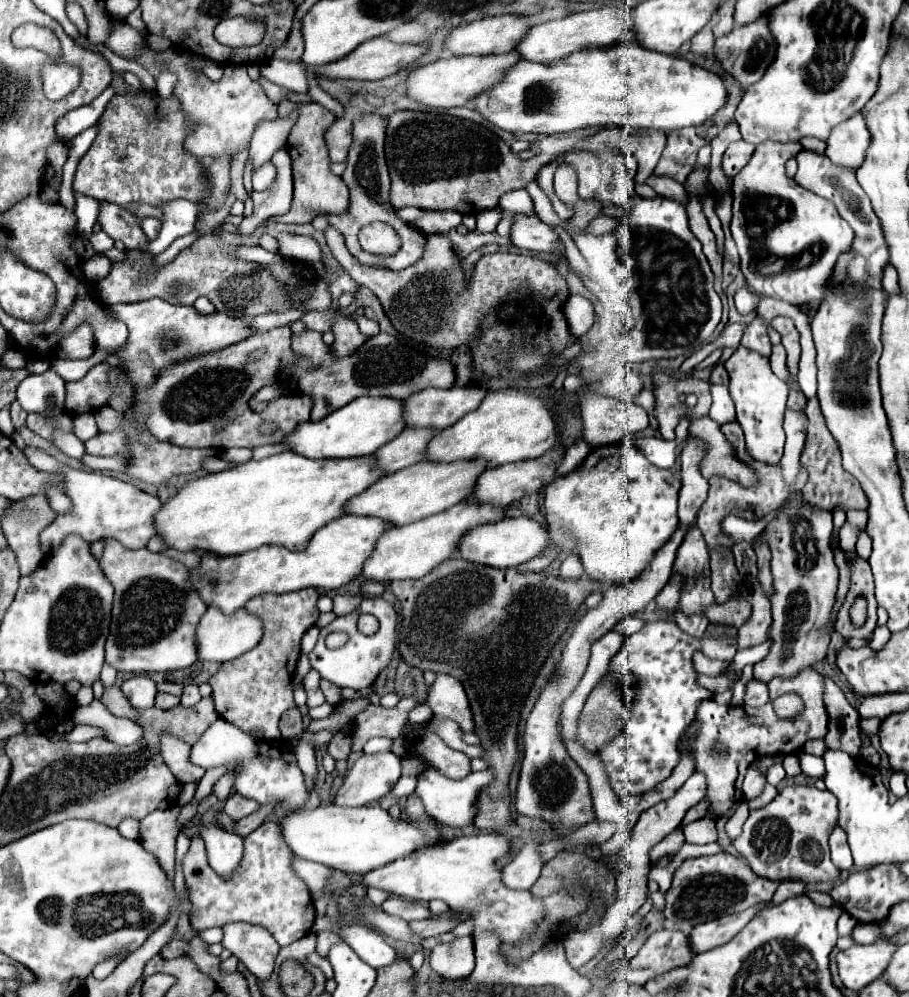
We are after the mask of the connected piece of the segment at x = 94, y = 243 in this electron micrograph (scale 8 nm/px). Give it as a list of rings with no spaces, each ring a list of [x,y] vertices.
[[[103,231],[93,233],[93,235],[89,237],[89,243],[91,243],[91,247],[95,249],[95,253],[103,253],[103,251],[113,249],[113,239],[109,239],[109,235],[105,235]]]

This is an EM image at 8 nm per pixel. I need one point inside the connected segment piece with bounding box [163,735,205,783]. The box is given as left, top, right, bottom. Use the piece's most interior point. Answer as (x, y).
(176, 754)

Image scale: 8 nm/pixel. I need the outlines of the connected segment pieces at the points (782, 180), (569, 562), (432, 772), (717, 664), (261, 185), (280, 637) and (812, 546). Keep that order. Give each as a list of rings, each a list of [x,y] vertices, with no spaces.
[[[777,141],[759,143],[755,147],[751,161],[731,179],[731,199],[733,199],[731,233],[741,255],[741,271],[747,279],[747,285],[763,297],[781,299],[791,305],[821,301],[825,297],[829,289],[825,283],[833,273],[833,263],[837,261],[837,255],[841,251],[849,249],[849,241],[853,241],[853,229],[839,217],[833,203],[799,187],[793,179],[785,175],[783,163],[795,157],[797,151],[801,151],[799,143],[777,143]]]
[[[569,555],[569,557],[561,563],[559,577],[561,577],[561,579],[579,579],[579,577],[583,577],[583,567],[581,567],[581,561],[577,559],[577,555]]]
[[[427,767],[421,775],[419,775],[419,785],[415,789],[415,793],[421,797],[423,805],[425,805],[425,811],[441,821],[441,823],[447,823],[451,827],[463,827],[463,825],[469,825],[473,823],[473,807],[475,807],[475,801],[477,801],[477,791],[481,791],[481,787],[489,785],[493,781],[493,773],[491,771],[479,771],[479,773],[469,773],[465,779],[449,779],[445,777],[443,773],[439,773],[437,769],[433,767]]]
[[[699,651],[699,655],[695,657],[695,667],[697,667],[697,673],[701,675],[719,675],[731,661],[717,661],[717,659],[709,659],[707,655],[703,655]]]
[[[265,163],[259,169],[253,171],[253,191],[265,191],[273,185],[277,171],[273,167],[273,163]]]
[[[299,589],[285,595],[265,593],[265,597],[257,595],[249,599],[245,609],[261,617],[265,625],[265,635],[257,647],[233,661],[223,663],[221,669],[209,679],[217,713],[225,721],[247,733],[255,729],[263,731],[265,739],[281,739],[279,719],[283,711],[295,705],[293,689],[289,687],[289,683],[301,655],[301,637],[311,625],[315,625],[319,617],[317,599],[319,593],[315,589]]]
[[[797,501],[787,503],[785,509],[765,525],[763,537],[771,549],[775,587],[771,595],[773,647],[763,661],[753,665],[753,679],[769,681],[773,675],[795,675],[801,667],[811,667],[825,657],[829,645],[829,615],[837,591],[837,565],[829,547],[831,533],[831,511],[811,509]]]

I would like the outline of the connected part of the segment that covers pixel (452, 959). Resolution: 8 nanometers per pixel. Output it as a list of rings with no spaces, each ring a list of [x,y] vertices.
[[[461,937],[451,943],[439,943],[429,953],[431,969],[443,979],[461,979],[473,973],[475,951],[473,939]]]

